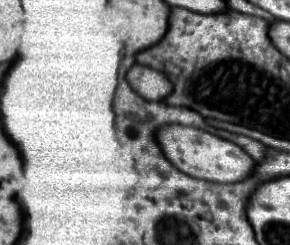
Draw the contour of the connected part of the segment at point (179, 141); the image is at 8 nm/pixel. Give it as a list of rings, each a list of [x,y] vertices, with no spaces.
[[[168,124],[166,128],[160,128],[158,136],[160,148],[166,154],[166,158],[184,174],[208,182],[218,182],[218,184],[234,184],[246,180],[256,166],[256,160],[246,154],[240,146],[236,146],[230,140],[218,138],[210,132],[198,130],[198,128],[184,128],[178,124]]]

